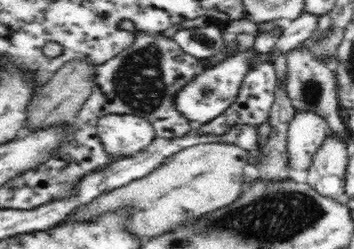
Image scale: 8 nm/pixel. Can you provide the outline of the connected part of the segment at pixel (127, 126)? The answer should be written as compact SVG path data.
M107 114L99 118L97 136L111 161L132 158L157 138L152 124L133 114Z

